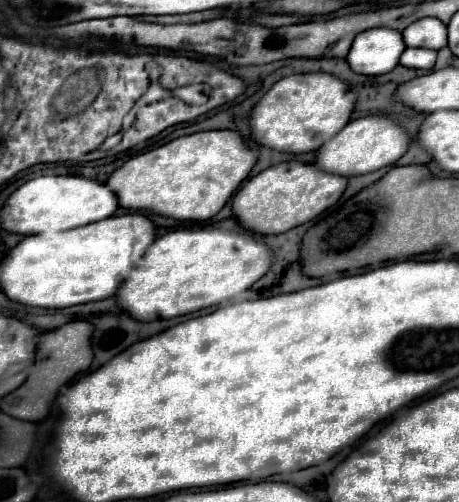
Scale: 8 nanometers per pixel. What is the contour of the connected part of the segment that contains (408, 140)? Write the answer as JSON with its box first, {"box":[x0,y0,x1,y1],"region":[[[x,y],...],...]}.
{"box":[316,116,412,176],"region":[[[364,116],[358,120],[352,120],[350,124],[344,126],[332,140],[328,140],[316,156],[316,166],[332,172],[332,174],[346,174],[346,176],[358,176],[358,174],[368,174],[374,170],[380,170],[384,166],[394,164],[398,158],[406,154],[406,150],[412,144],[412,136],[390,120],[388,116]]]}

